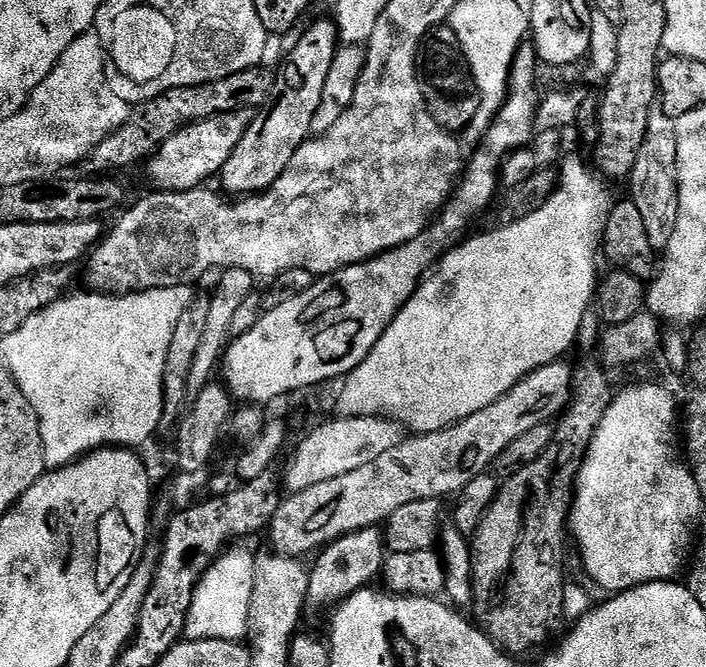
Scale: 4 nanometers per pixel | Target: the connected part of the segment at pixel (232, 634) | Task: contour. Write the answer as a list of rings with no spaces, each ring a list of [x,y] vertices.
[[[244,546],[225,551],[196,588],[188,615],[187,639],[243,641],[244,635],[247,637],[250,632],[255,586],[256,556],[248,553]]]

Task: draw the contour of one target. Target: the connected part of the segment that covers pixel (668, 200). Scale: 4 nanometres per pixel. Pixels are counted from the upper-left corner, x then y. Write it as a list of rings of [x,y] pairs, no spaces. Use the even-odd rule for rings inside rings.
[[[662,110],[650,114],[650,126],[646,130],[644,145],[638,162],[630,177],[631,199],[635,200],[642,220],[646,222],[646,234],[650,234],[650,244],[654,250],[667,249],[676,233],[680,217],[680,179],[678,178],[678,134],[676,120]]]

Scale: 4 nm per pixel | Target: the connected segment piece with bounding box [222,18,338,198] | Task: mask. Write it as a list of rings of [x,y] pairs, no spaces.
[[[331,19],[320,20],[305,30],[300,41],[296,44],[296,49],[292,52],[292,57],[288,60],[288,65],[284,68],[284,80],[282,76],[282,83],[279,85],[274,99],[267,105],[266,111],[260,114],[265,114],[265,116],[257,115],[253,119],[251,126],[248,127],[242,138],[242,142],[238,142],[234,154],[230,154],[230,162],[226,162],[222,173],[225,193],[236,198],[243,198],[258,192],[267,192],[274,182],[278,182],[278,178],[282,178],[282,174],[290,166],[294,154],[298,154],[301,146],[312,136],[314,114],[318,114],[318,106],[322,106],[322,90],[326,87],[327,76],[332,72],[337,51],[337,27]]]

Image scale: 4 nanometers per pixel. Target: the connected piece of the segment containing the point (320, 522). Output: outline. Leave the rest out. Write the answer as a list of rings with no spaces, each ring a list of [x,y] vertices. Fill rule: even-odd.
[[[559,359],[555,360],[552,364],[547,364],[538,370],[534,370],[529,376],[518,381],[506,395],[502,398],[498,398],[498,402],[486,406],[486,410],[478,410],[478,414],[470,414],[470,418],[466,418],[462,422],[451,424],[450,427],[443,428],[437,432],[422,432],[409,435],[407,438],[401,440],[399,446],[394,450],[386,450],[386,454],[382,454],[382,458],[378,458],[378,462],[374,462],[370,466],[362,466],[359,470],[350,470],[350,474],[342,474],[342,478],[330,478],[330,482],[318,482],[318,486],[310,486],[310,490],[302,490],[296,495],[289,495],[287,499],[281,503],[280,509],[274,514],[270,525],[270,533],[272,532],[273,538],[276,539],[277,546],[280,547],[277,548],[279,555],[300,558],[303,557],[303,552],[313,552],[313,554],[319,553],[321,550],[333,544],[335,540],[351,532],[357,532],[363,528],[375,528],[383,525],[385,522],[391,521],[394,510],[402,510],[402,506],[410,506],[410,502],[418,502],[419,500],[443,501],[445,499],[444,496],[452,496],[455,492],[456,494],[463,493],[467,484],[473,482],[474,478],[478,478],[479,475],[487,473],[489,469],[492,468],[490,467],[491,464],[495,465],[497,461],[499,461],[501,454],[503,454],[513,442],[517,441],[518,438],[522,438],[522,434],[526,434],[526,430],[530,430],[533,426],[542,426],[543,424],[555,421],[557,417],[563,413],[564,409],[568,407],[568,404],[572,400],[574,372],[572,368],[571,370],[568,369],[564,363],[565,361],[563,359]]]

